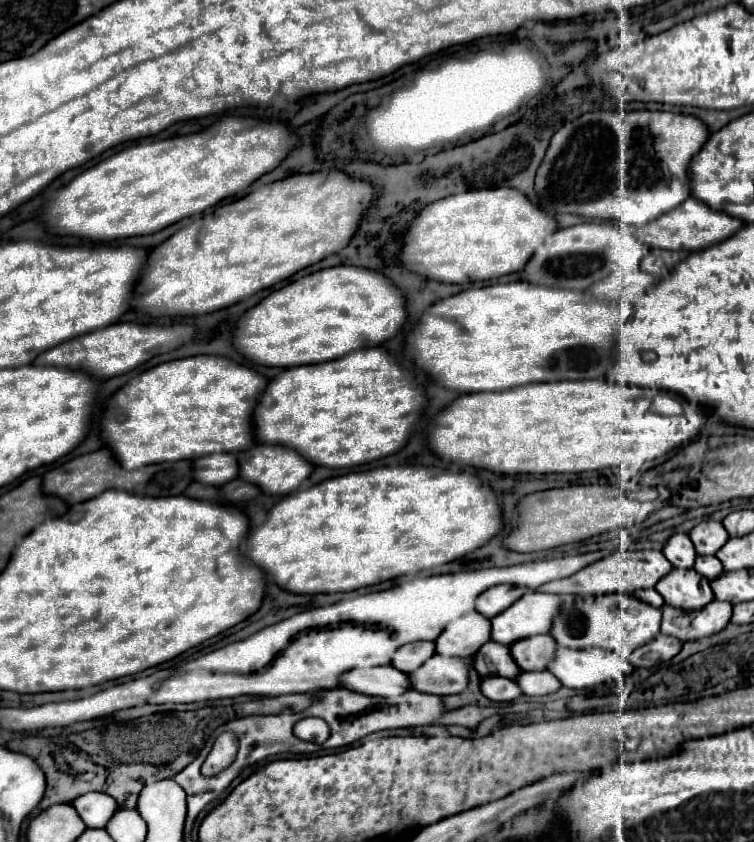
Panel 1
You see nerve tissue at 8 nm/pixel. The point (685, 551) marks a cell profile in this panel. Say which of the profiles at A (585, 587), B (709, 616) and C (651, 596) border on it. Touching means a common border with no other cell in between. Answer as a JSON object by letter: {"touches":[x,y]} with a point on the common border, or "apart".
{"A":{"touches":[666,559]},"B":"apart","C":"apart"}

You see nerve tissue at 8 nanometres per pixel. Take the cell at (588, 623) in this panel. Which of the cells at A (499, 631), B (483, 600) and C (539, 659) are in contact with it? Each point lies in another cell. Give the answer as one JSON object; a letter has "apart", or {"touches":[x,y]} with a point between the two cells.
{"A":{"touches":[551,621]},"B":"apart","C":{"touches":[554,639]}}

